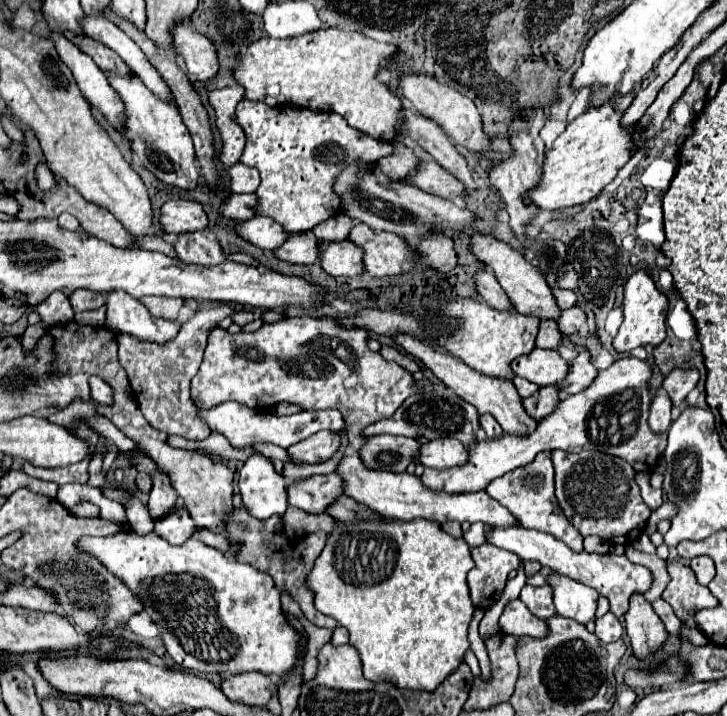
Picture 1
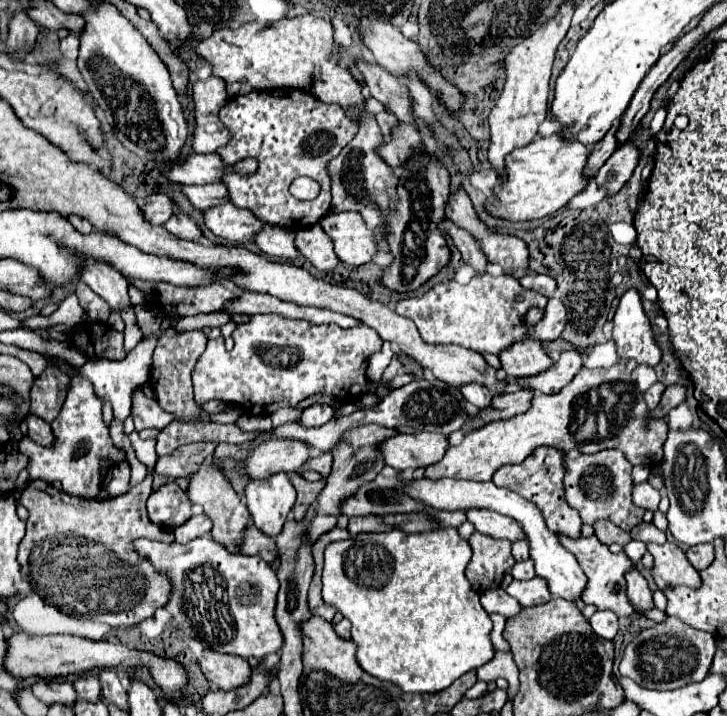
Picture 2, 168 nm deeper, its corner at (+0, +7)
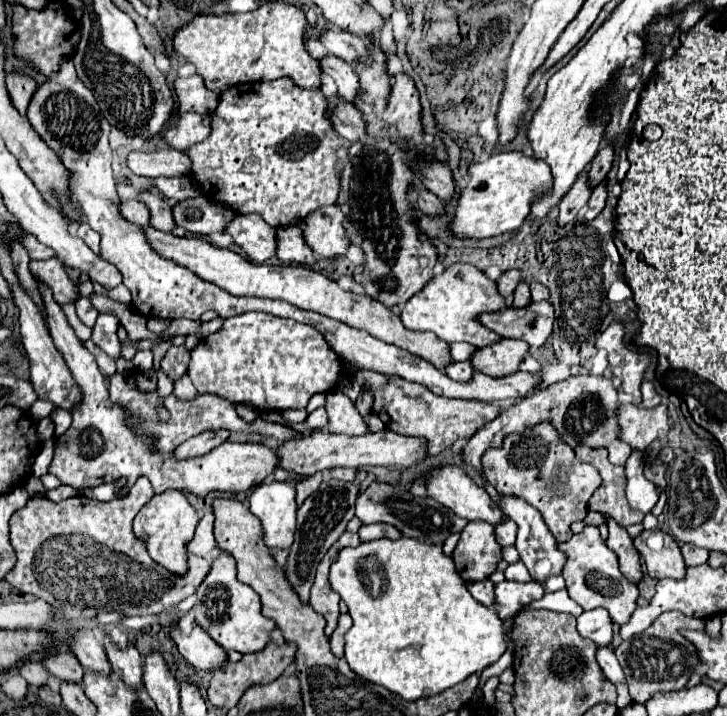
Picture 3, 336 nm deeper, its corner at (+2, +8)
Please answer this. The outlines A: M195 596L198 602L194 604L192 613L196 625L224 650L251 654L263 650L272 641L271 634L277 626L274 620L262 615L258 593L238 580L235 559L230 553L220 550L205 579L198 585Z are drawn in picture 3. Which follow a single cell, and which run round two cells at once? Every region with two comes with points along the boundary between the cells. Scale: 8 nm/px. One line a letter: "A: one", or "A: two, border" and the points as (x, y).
A: one

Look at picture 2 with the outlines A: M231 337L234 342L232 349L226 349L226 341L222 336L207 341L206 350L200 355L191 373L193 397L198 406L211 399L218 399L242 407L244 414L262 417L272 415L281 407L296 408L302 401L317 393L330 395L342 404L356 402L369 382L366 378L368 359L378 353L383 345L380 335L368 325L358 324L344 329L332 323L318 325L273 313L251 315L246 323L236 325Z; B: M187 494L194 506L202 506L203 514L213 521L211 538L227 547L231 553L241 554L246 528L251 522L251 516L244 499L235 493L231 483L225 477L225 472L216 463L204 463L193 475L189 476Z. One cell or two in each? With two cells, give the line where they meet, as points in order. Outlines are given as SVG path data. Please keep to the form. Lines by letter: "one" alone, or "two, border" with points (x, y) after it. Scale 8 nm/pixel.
A: one
B: one

